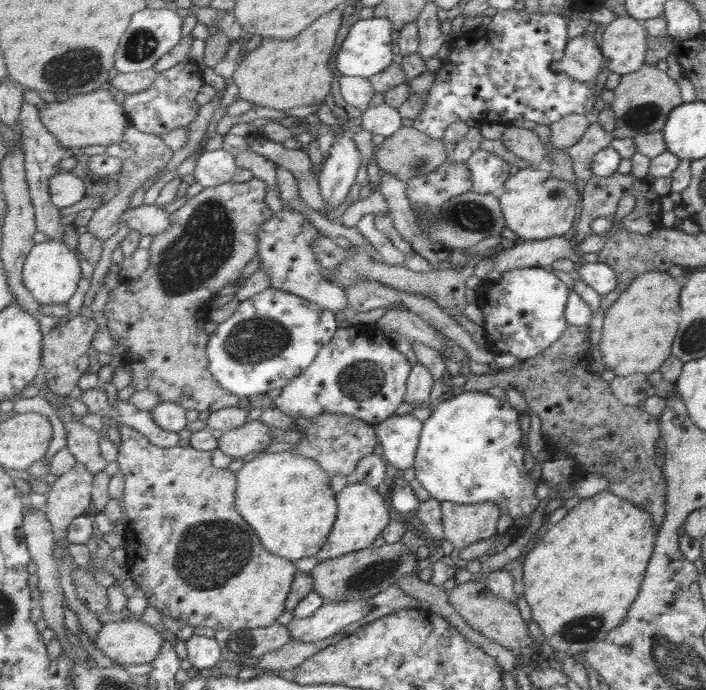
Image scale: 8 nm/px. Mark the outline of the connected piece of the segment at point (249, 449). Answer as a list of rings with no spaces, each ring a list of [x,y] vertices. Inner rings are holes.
[[[258,418],[244,427],[232,430],[220,439],[220,450],[234,460],[255,452],[259,455],[272,444],[270,428]]]

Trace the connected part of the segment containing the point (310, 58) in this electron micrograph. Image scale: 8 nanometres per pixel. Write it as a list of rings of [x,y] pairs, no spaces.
[[[334,10],[316,24],[312,24],[298,38],[282,40],[264,37],[262,44],[247,54],[239,64],[233,81],[240,88],[240,97],[257,106],[277,110],[290,110],[296,106],[310,106],[324,103],[332,94],[336,80],[330,60],[338,42],[340,28],[344,24],[344,10]]]

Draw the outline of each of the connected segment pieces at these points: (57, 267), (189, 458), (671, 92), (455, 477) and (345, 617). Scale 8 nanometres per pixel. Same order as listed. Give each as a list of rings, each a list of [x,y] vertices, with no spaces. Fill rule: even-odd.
[[[49,239],[44,243],[38,243],[29,254],[24,276],[26,286],[39,303],[57,306],[66,305],[74,298],[74,294],[80,288],[84,270],[82,270],[82,262],[78,258],[78,253],[72,250],[66,242]]]
[[[119,425],[115,432],[116,440],[119,441],[119,466],[120,470],[125,475],[127,486],[126,496],[123,499],[124,511],[127,513],[128,533],[126,542],[130,544],[128,551],[130,558],[140,558],[142,560],[130,560],[130,569],[133,579],[145,590],[149,603],[156,609],[159,609],[165,616],[173,616],[178,620],[191,624],[192,626],[206,626],[215,631],[226,629],[255,629],[264,628],[276,624],[276,620],[282,616],[287,607],[287,600],[294,581],[298,574],[298,566],[294,561],[280,557],[272,551],[264,548],[261,536],[254,530],[254,527],[242,516],[237,505],[238,499],[238,473],[232,471],[231,468],[216,468],[212,462],[214,452],[198,450],[196,448],[188,447],[182,448],[178,446],[175,448],[161,448],[154,445],[148,436],[141,434],[138,430],[132,429],[126,425]]]
[[[647,63],[637,72],[624,75],[620,87],[614,93],[612,108],[618,119],[618,128],[614,131],[616,136],[638,136],[662,131],[668,122],[670,111],[682,104],[680,88],[676,86],[676,82],[666,72]]]
[[[466,390],[438,403],[435,410],[434,416],[425,423],[418,462],[414,466],[417,479],[430,493],[431,499],[460,504],[495,502],[504,514],[510,512],[513,520],[534,514],[541,501],[536,496],[539,484],[534,482],[529,469],[531,463],[527,460],[529,453],[524,444],[527,436],[522,432],[521,413],[506,398]]]
[[[363,598],[324,605],[312,616],[294,618],[289,622],[292,636],[295,640],[318,642],[340,634],[342,628],[362,620],[374,610],[375,606],[370,605],[368,601],[370,599]]]

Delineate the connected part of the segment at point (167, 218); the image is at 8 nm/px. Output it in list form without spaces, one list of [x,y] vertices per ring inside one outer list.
[[[144,202],[140,207],[128,209],[122,216],[122,223],[128,223],[134,231],[140,231],[143,235],[155,236],[167,231],[172,226],[172,214],[157,205],[149,205]]]

